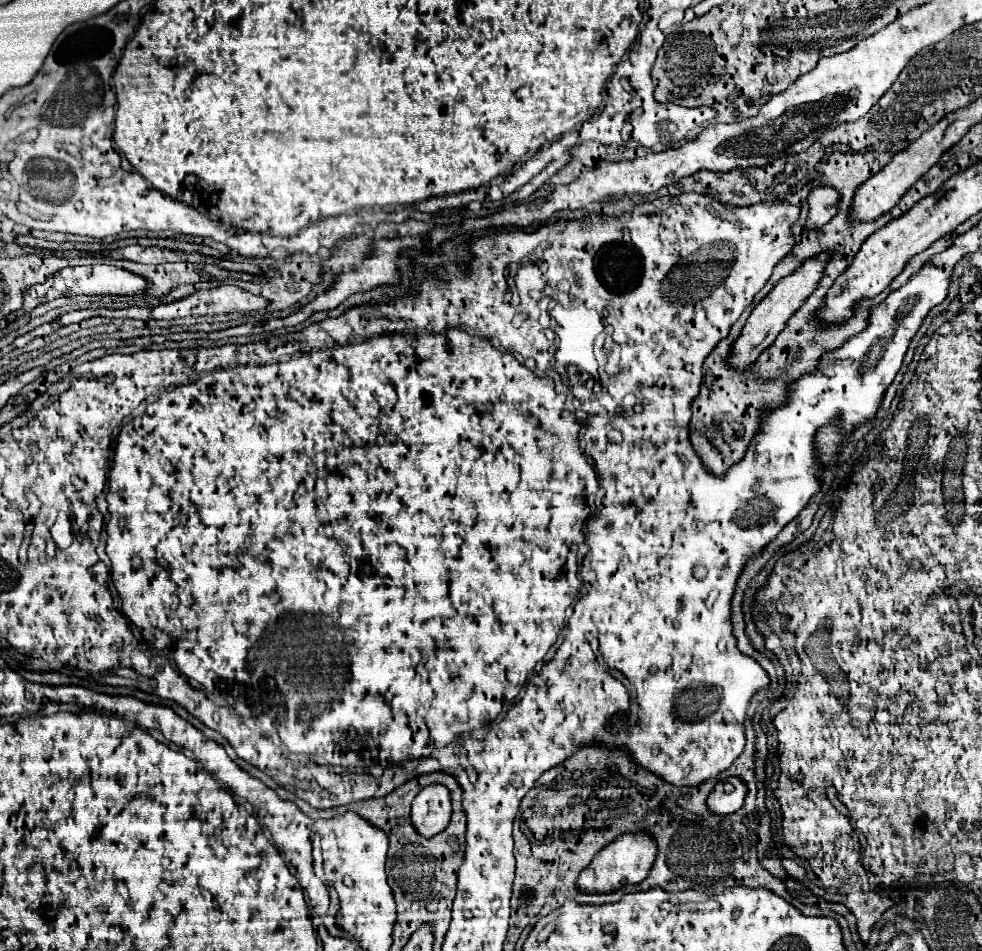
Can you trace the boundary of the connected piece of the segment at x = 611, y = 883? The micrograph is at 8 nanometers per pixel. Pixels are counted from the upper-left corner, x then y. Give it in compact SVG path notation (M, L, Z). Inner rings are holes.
M647 833L621 835L605 849L601 849L601 853L595 855L591 865L579 875L577 889L581 889L583 893L611 893L623 885L637 885L647 877L649 869L653 867L655 853L657 853L657 845L651 835Z

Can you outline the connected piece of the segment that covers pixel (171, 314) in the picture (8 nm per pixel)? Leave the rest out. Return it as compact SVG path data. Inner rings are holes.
M179 299L167 305L157 305L157 307L147 307L147 313L153 313L153 319L177 319L175 309L179 307Z

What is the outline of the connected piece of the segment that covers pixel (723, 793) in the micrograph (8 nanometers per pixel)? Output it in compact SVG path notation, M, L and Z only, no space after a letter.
M737 777L721 779L707 797L707 809L717 815L735 813L741 809L745 795L747 795L747 787L741 779Z

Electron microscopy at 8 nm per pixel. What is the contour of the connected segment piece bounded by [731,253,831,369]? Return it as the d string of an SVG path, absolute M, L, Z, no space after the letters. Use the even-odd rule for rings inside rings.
M819 253L817 257L811 257L807 259L801 267L797 267L791 275L783 277L773 289L771 293L753 309L747 325L743 327L739 339L735 341L733 345L733 357L731 357L731 363L735 369L747 369L749 365L753 365L757 361L757 357L769 349L775 341L775 337L783 331L787 319L809 299L809 295L819 287L819 281L821 277L825 275L825 267L829 263L831 255L829 253Z

